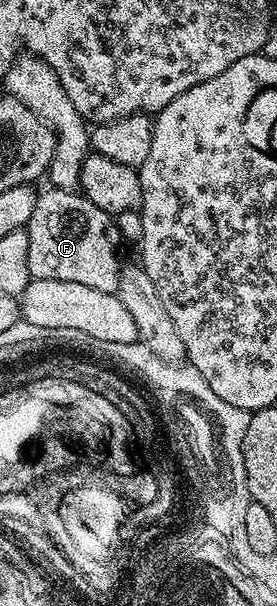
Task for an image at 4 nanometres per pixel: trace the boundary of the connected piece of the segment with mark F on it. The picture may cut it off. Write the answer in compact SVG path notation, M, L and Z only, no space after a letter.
M45 188L45 191L42 189L37 195L35 212L31 212L27 229L27 264L30 279L67 280L71 284L87 284L87 288L116 294L123 265L122 259L117 259L117 246L122 245L121 233L117 230L116 221L107 212L103 212L103 208L95 208L91 200L70 190Z

